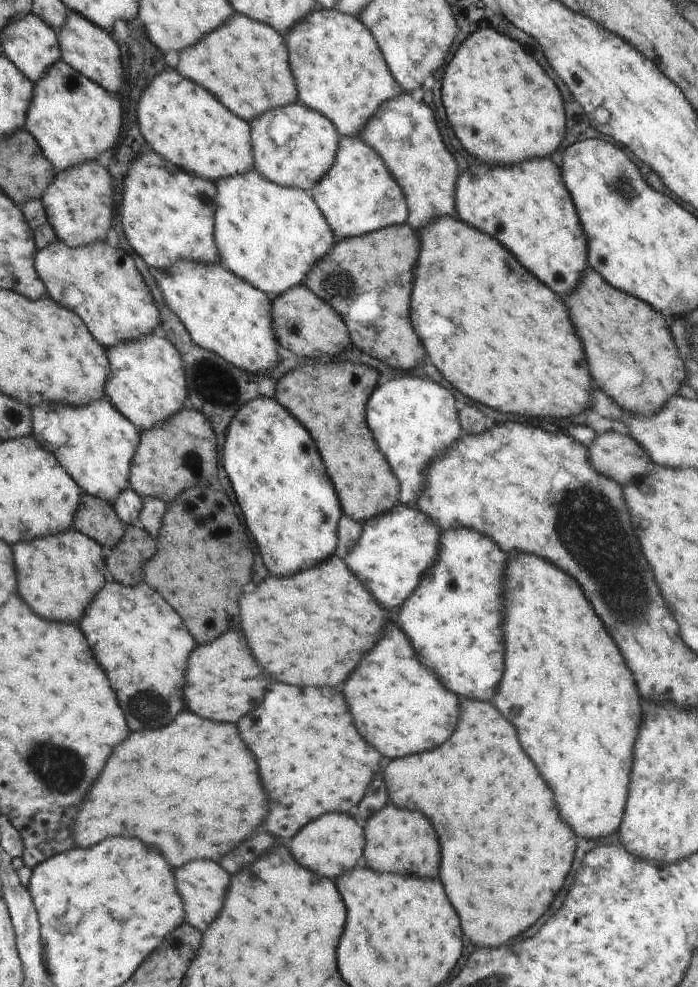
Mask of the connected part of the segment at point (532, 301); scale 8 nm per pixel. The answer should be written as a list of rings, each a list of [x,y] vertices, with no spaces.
[[[440,217],[418,234],[422,234],[422,250],[414,272],[410,318],[428,358],[442,376],[464,396],[500,412],[526,414],[541,420],[562,420],[580,412],[589,413],[592,378],[584,362],[584,346],[574,332],[562,300],[536,280],[495,238],[464,221]]]

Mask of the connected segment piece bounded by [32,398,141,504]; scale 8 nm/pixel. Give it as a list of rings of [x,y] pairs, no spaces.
[[[106,398],[91,401],[81,407],[42,403],[32,408],[32,421],[39,421],[39,416],[44,418],[50,412],[58,412],[64,420],[64,432],[68,434],[68,442],[60,446],[50,446],[40,440],[40,444],[59,459],[60,464],[84,493],[114,504],[118,495],[131,486],[131,469],[140,445],[140,430]]]

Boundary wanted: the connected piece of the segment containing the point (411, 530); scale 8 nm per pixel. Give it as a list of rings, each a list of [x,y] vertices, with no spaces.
[[[398,502],[387,513],[363,522],[362,534],[343,560],[356,578],[389,611],[396,612],[439,557],[442,530],[420,510]]]

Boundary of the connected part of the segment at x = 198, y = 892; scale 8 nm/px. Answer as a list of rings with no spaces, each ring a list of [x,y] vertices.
[[[195,860],[190,861],[190,864],[186,864],[186,866],[175,867],[173,875],[175,876],[178,894],[183,902],[185,922],[191,924],[201,933],[204,932],[222,910],[222,904],[224,904],[231,879],[229,872],[214,861]]]

